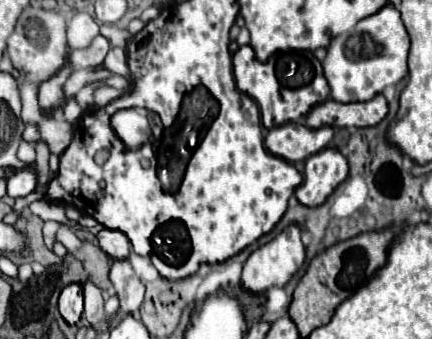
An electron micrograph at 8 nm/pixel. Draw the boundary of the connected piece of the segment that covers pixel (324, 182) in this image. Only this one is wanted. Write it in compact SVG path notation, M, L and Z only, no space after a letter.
M326 147L306 159L304 183L296 189L296 197L302 205L308 207L322 205L346 177L348 177L346 157L338 149Z

